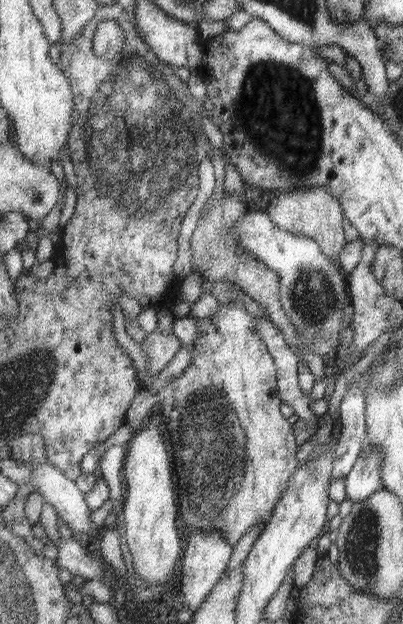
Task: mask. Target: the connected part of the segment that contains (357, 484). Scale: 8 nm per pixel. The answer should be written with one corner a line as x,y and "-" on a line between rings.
369,445
364,455
359,457
353,470
346,476
347,499
361,502
384,487
382,462
385,455
375,446

